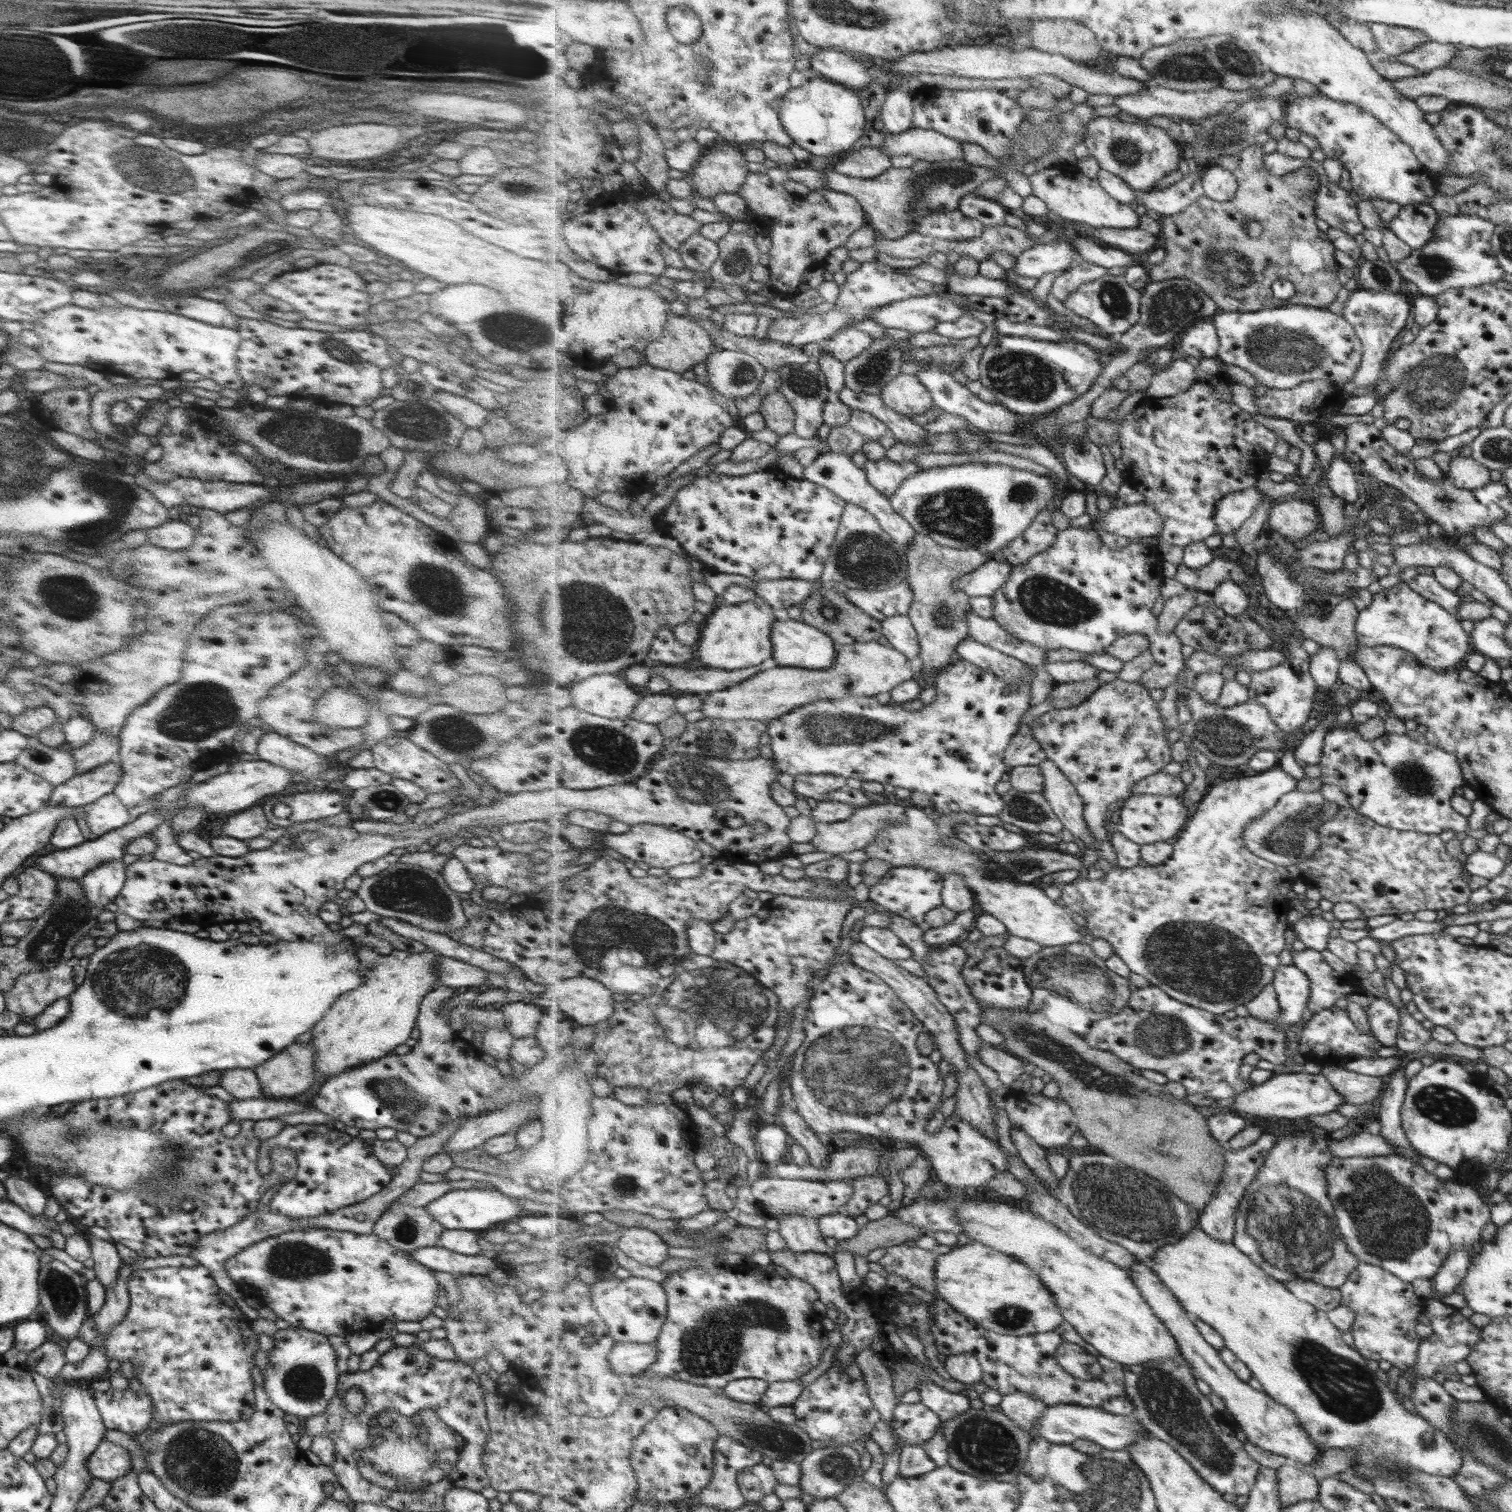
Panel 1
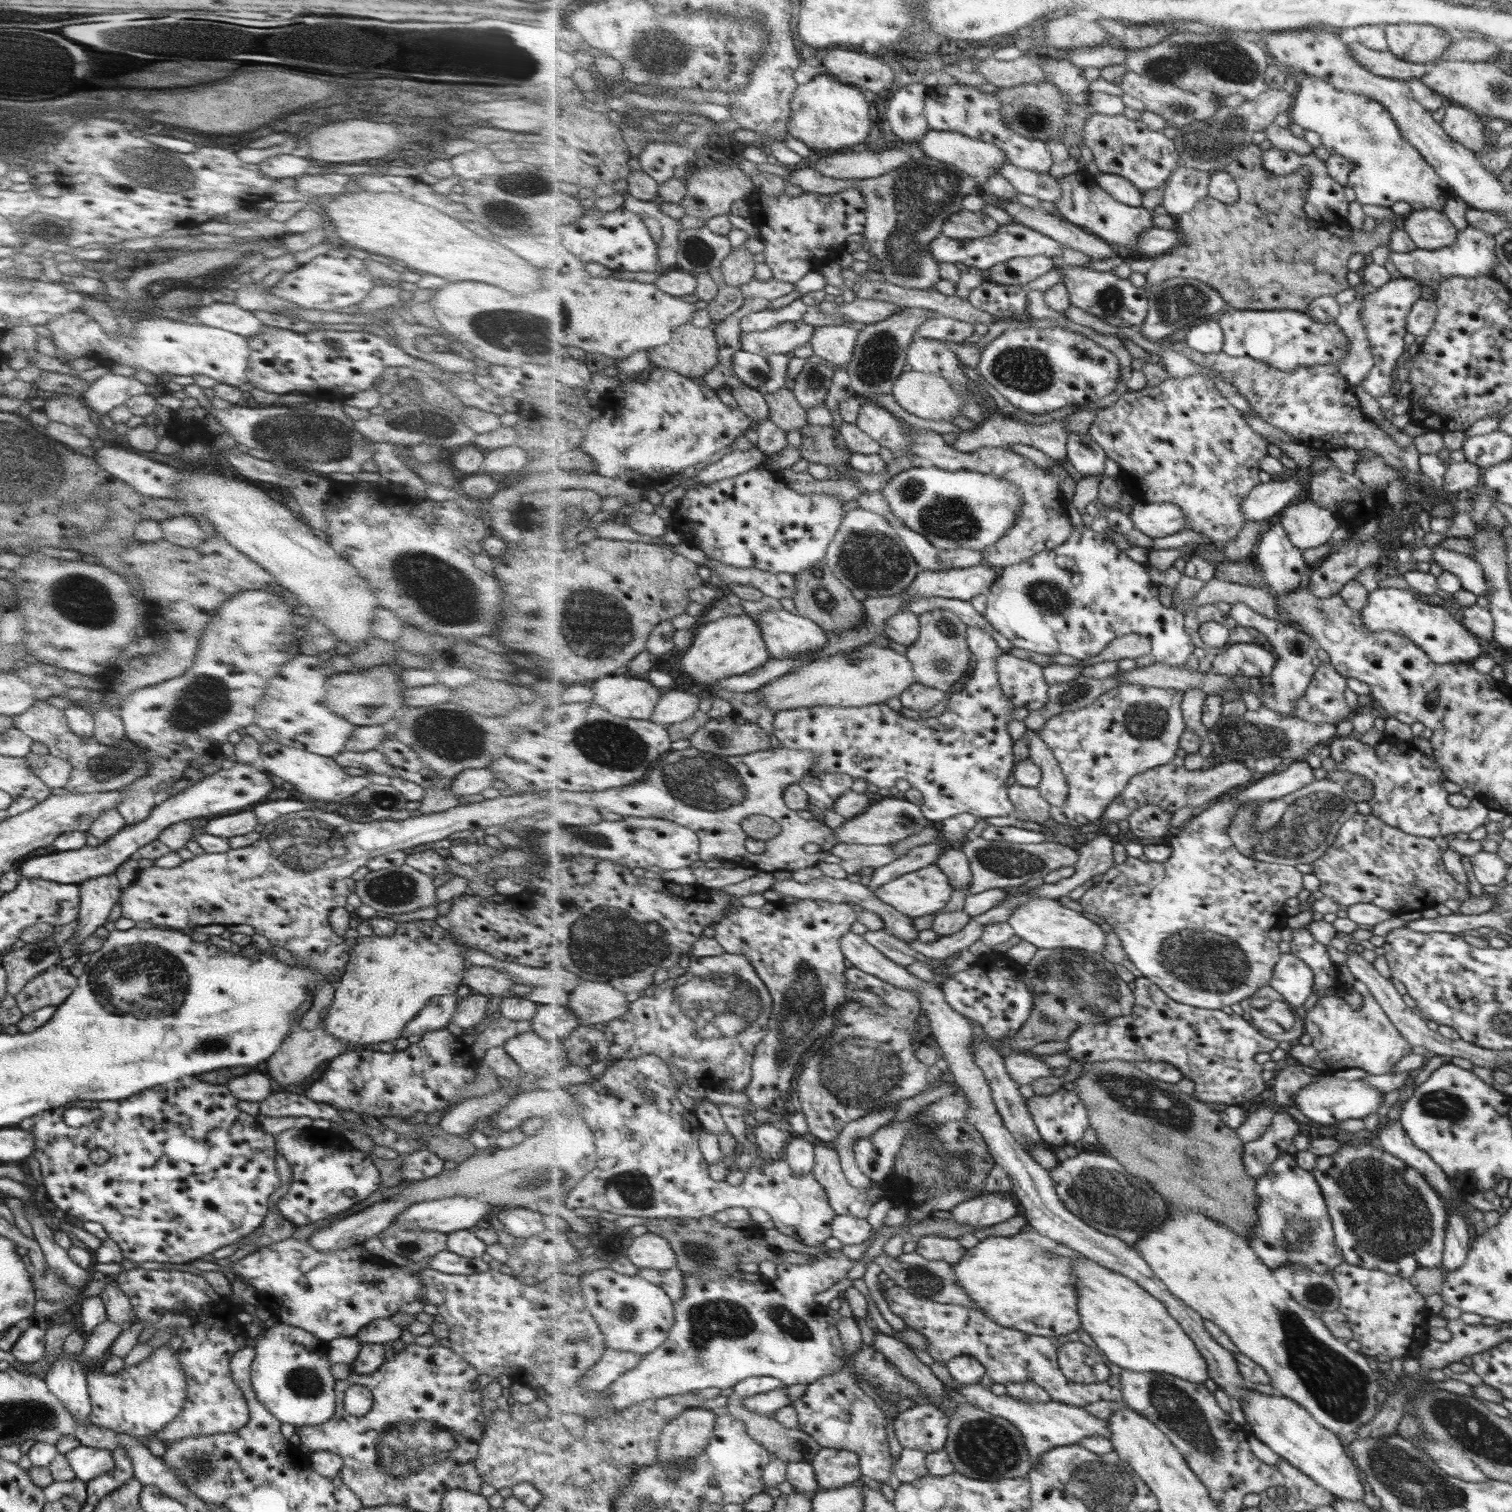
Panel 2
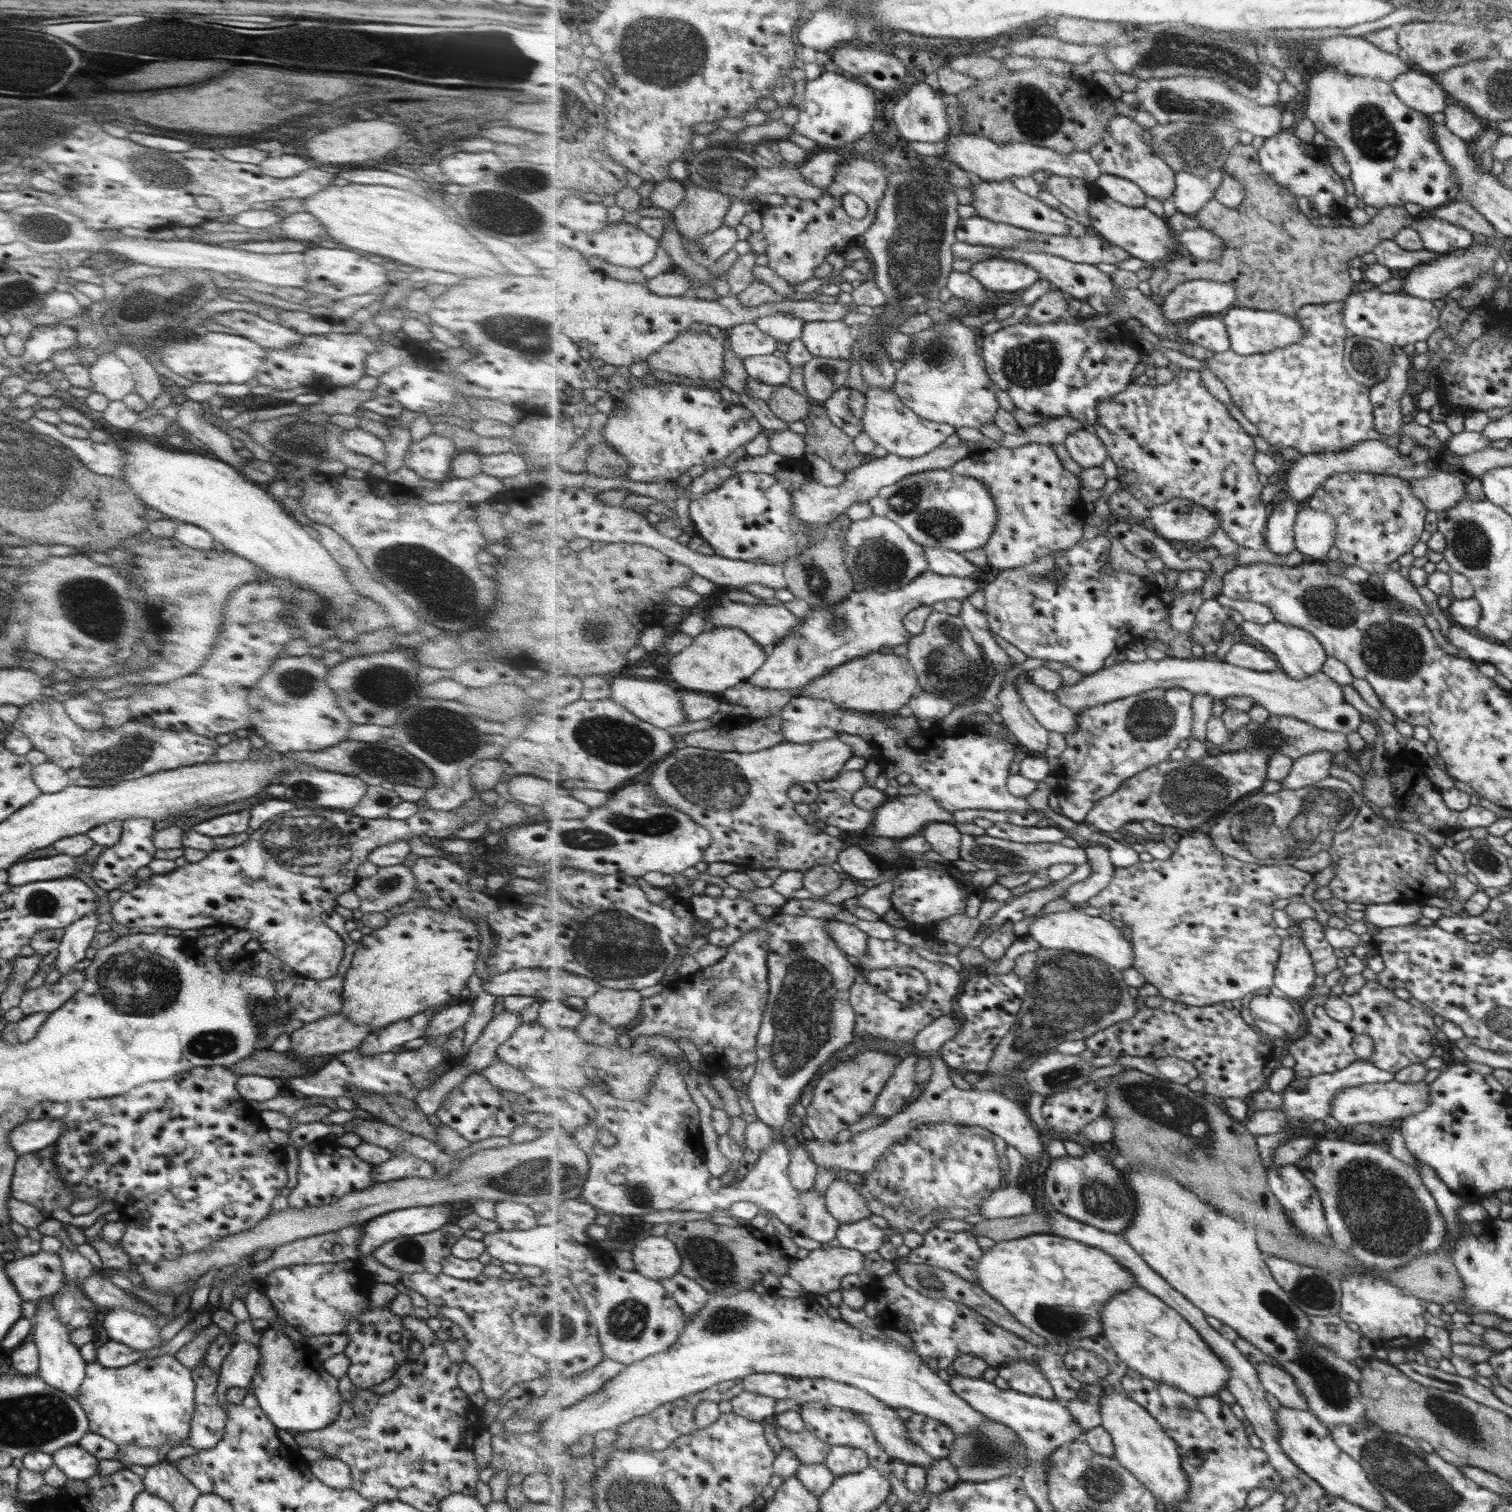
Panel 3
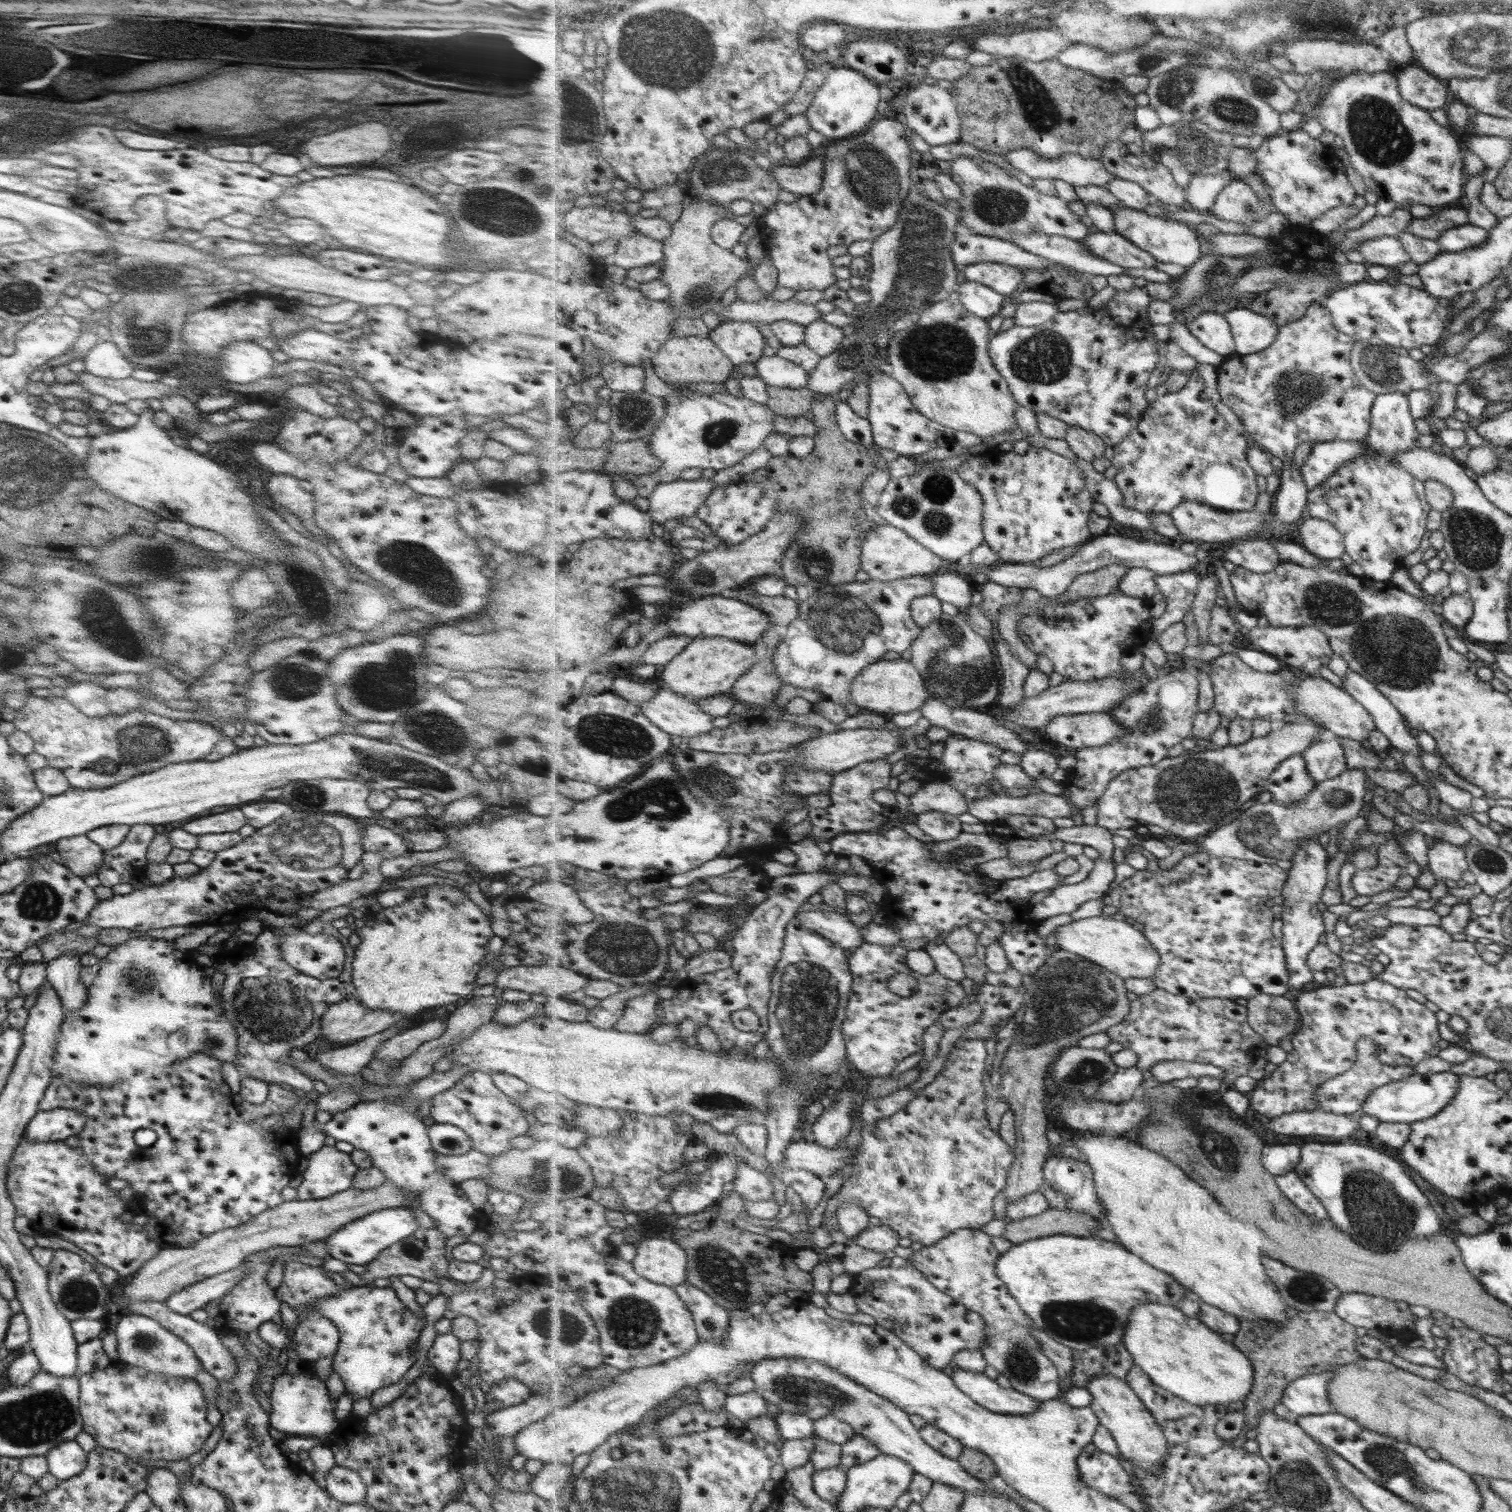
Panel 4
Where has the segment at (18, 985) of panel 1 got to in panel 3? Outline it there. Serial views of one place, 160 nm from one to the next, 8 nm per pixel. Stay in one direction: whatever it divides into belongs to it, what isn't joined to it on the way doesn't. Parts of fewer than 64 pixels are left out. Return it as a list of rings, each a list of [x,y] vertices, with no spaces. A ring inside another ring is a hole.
[[[73,970],[65,976],[60,976],[58,981],[51,985],[44,983],[39,988],[24,991],[16,1007],[20,1008],[24,1015],[53,1012],[78,992],[84,980],[83,971]]]

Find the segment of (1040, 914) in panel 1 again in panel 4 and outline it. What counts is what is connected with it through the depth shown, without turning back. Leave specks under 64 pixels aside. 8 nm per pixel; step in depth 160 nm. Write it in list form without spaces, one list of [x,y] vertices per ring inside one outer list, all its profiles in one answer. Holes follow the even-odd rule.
[[[1100,916],[1088,917],[1085,919],[1079,919],[1065,925],[1061,925],[1056,928],[1057,944],[1059,948],[1074,952],[1080,957],[1087,958],[1091,962],[1099,963],[1099,966],[1103,966],[1109,972],[1121,975],[1121,978],[1151,978],[1153,979],[1157,969],[1161,966],[1161,955],[1156,949],[1156,946],[1148,940],[1143,934],[1143,931],[1133,928],[1131,922],[1120,916],[1109,916],[1106,918]]]

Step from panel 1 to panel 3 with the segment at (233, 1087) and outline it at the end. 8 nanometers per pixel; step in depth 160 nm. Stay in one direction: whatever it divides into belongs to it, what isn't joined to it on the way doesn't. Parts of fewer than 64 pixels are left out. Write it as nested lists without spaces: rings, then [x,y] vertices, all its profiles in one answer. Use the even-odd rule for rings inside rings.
[[[251,1074],[239,1075],[234,1088],[243,1100],[255,1102],[269,1100],[284,1091],[276,1080]]]

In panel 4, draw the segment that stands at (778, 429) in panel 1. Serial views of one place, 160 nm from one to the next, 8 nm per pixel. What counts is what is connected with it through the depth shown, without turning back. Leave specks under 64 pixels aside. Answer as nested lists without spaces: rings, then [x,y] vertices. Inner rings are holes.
[[[768,385],[769,402],[766,404],[777,415],[800,417],[811,411],[816,394],[809,387],[787,388]]]

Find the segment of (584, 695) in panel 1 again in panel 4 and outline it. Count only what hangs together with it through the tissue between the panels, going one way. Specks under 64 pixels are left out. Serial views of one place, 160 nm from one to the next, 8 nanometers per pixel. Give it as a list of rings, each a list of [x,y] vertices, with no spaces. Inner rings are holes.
[[[666,686],[657,689],[649,702],[639,705],[643,714],[669,735],[684,740],[711,733],[713,717],[688,697],[673,692]]]

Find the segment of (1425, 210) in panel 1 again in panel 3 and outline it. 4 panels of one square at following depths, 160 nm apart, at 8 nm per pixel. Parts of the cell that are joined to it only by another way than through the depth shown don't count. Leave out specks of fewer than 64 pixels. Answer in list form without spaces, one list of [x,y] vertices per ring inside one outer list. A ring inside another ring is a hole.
[[[1426,212],[1417,217],[1414,229],[1422,240],[1423,249],[1439,255],[1466,249],[1471,242],[1468,230],[1443,222]]]

